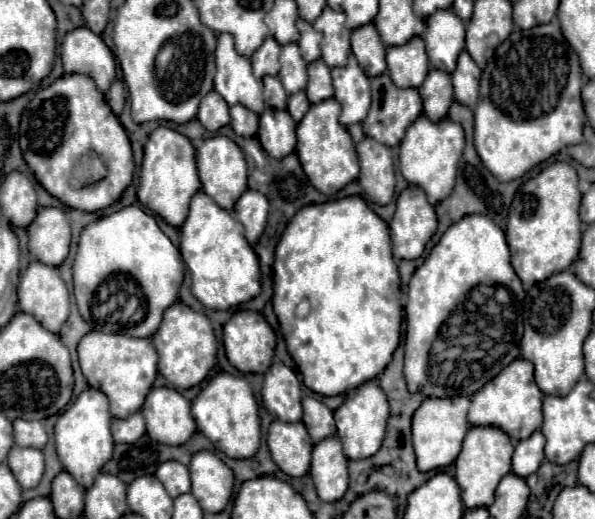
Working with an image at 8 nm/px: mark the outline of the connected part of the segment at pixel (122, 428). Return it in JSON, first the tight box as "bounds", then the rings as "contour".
{"bounds":[112,413,146,443],"contour":[[[134,413],[126,419],[114,419],[112,433],[114,433],[116,443],[136,443],[146,433],[142,413]]]}

